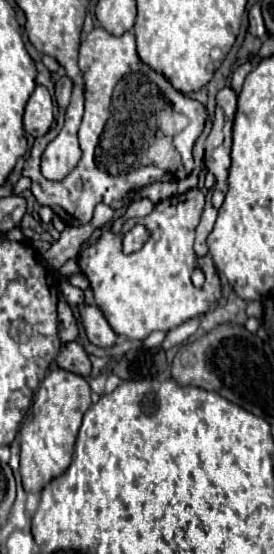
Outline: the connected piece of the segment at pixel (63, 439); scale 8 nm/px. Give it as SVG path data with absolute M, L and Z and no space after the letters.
M65 369L51 371L39 385L33 407L21 427L21 481L25 493L39 493L53 477L59 477L69 467L83 413L91 407L89 393L89 383Z

